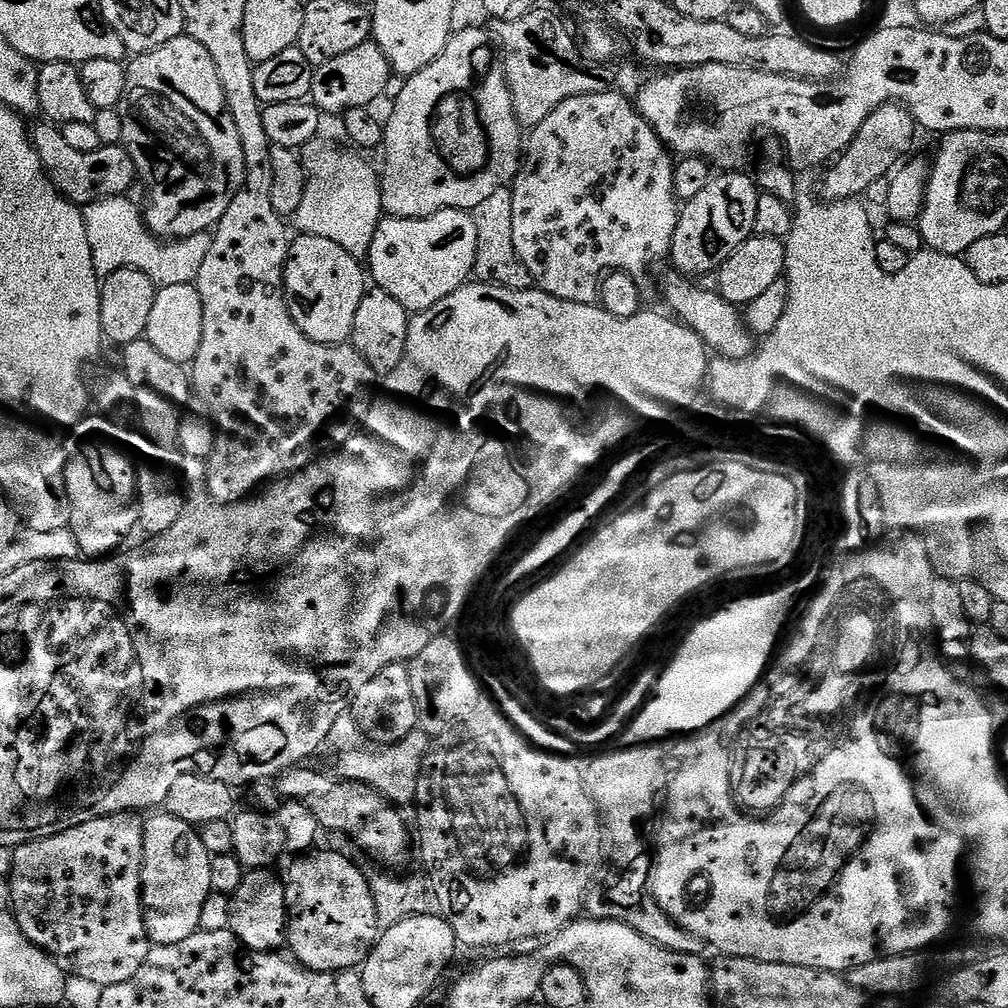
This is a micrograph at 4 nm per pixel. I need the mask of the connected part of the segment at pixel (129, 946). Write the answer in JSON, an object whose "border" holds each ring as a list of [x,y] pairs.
{"border":[[[119,812],[102,818],[94,818],[94,822],[82,822],[82,826],[74,826],[70,830],[62,830],[62,834],[54,834],[46,838],[31,840],[20,844],[14,849],[14,866],[12,875],[7,877],[8,893],[12,895],[12,912],[16,916],[18,926],[34,946],[38,946],[54,962],[58,962],[60,969],[69,977],[86,978],[96,982],[101,988],[118,986],[118,982],[130,982],[134,974],[138,974],[142,962],[146,962],[150,941],[146,922],[144,921],[144,893],[140,887],[142,882],[142,866],[144,865],[144,820],[135,812]]]}

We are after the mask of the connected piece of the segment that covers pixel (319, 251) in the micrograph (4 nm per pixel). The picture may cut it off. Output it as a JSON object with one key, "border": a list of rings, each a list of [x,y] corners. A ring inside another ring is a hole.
{"border":[[[297,235],[291,241],[288,250],[288,261],[284,267],[284,297],[290,310],[290,318],[310,338],[319,344],[346,344],[351,341],[354,314],[358,314],[358,302],[362,302],[366,291],[366,268],[361,261],[356,260],[338,242],[330,242],[330,238]]]}

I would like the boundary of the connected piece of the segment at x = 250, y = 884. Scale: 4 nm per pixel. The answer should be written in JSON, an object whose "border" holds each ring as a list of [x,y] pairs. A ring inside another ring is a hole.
{"border":[[[248,870],[242,878],[242,886],[231,896],[229,929],[246,947],[255,952],[275,952],[285,947],[288,939],[288,889],[285,881],[272,870]]]}

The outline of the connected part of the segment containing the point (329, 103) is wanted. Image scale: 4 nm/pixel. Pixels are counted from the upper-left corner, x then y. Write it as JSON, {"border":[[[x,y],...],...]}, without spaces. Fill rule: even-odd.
{"border":[[[369,42],[319,65],[312,73],[310,100],[324,114],[328,112],[343,114],[354,107],[368,108],[387,90],[388,79],[393,79],[393,76],[386,54],[382,54],[382,50],[375,42]]]}

